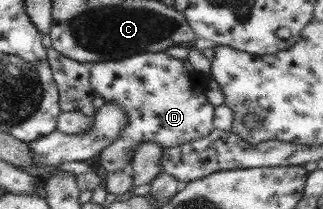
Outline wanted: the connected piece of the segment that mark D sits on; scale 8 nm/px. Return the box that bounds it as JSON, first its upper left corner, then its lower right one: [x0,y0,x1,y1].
[89,51,213,174]

